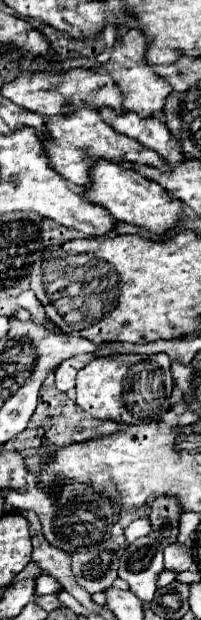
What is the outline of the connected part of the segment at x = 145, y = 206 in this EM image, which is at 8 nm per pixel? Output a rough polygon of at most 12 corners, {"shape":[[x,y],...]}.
{"shape":[[93,160],[81,194],[115,220],[167,232],[183,206],[123,164]]}

